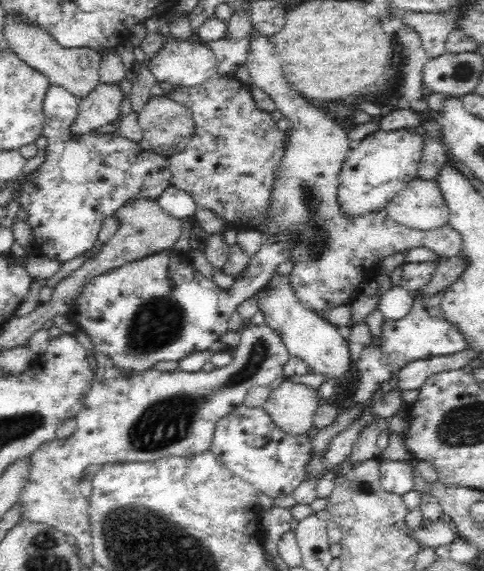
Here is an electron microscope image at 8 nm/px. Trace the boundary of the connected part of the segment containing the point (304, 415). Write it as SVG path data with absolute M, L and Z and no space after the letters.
M283 378L271 388L262 408L275 427L285 434L299 436L313 426L319 400L317 390Z

